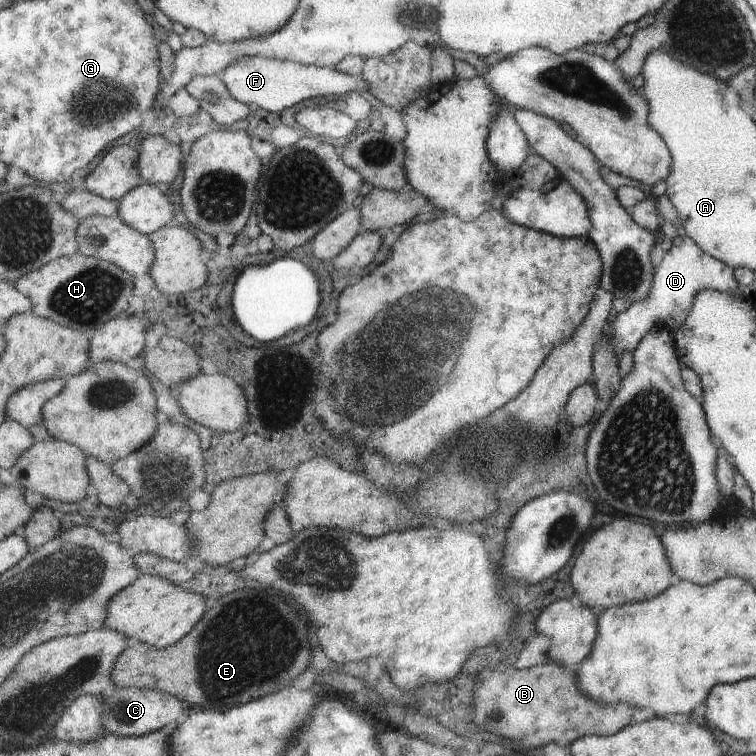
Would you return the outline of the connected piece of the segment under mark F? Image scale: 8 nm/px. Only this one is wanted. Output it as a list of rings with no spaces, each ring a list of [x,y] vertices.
[[[243,57],[225,69],[221,76],[229,92],[239,102],[251,105],[254,109],[262,108],[267,112],[283,112],[307,98],[317,96],[338,96],[357,91],[369,90],[368,80],[341,72],[329,67],[305,66],[291,61],[268,59],[265,57]]]

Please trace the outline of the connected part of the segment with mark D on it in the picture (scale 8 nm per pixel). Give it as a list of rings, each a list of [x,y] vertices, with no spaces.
[[[675,237],[670,250],[663,256],[658,267],[654,268],[649,294],[638,303],[617,313],[608,326],[608,345],[619,356],[623,350],[633,352],[641,337],[653,325],[666,327],[668,331],[682,324],[689,312],[693,295],[701,289],[713,289],[732,293],[738,283],[730,266],[705,254],[689,237]]]

